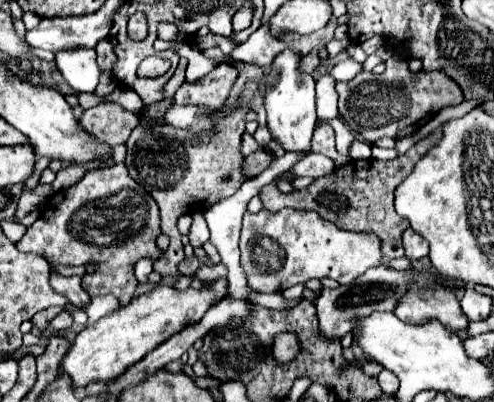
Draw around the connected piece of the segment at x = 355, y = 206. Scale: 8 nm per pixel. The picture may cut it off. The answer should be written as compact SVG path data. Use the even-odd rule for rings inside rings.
M438 127L430 137L418 141L406 155L400 155L392 161L376 161L376 159L352 161L350 165L338 167L332 175L314 179L302 191L280 193L278 187L274 183L270 183L270 185L262 187L262 191L258 191L258 197L262 199L264 207L268 211L274 211L274 213L284 209L284 207L308 209L308 211L316 211L318 215L322 215L322 219L332 221L340 229L376 233L382 239L384 257L388 257L388 259L404 257L402 233L410 227L410 221L402 219L394 211L394 189L410 175L410 171L424 157L424 153L440 141L440 135L442 135L442 127Z

